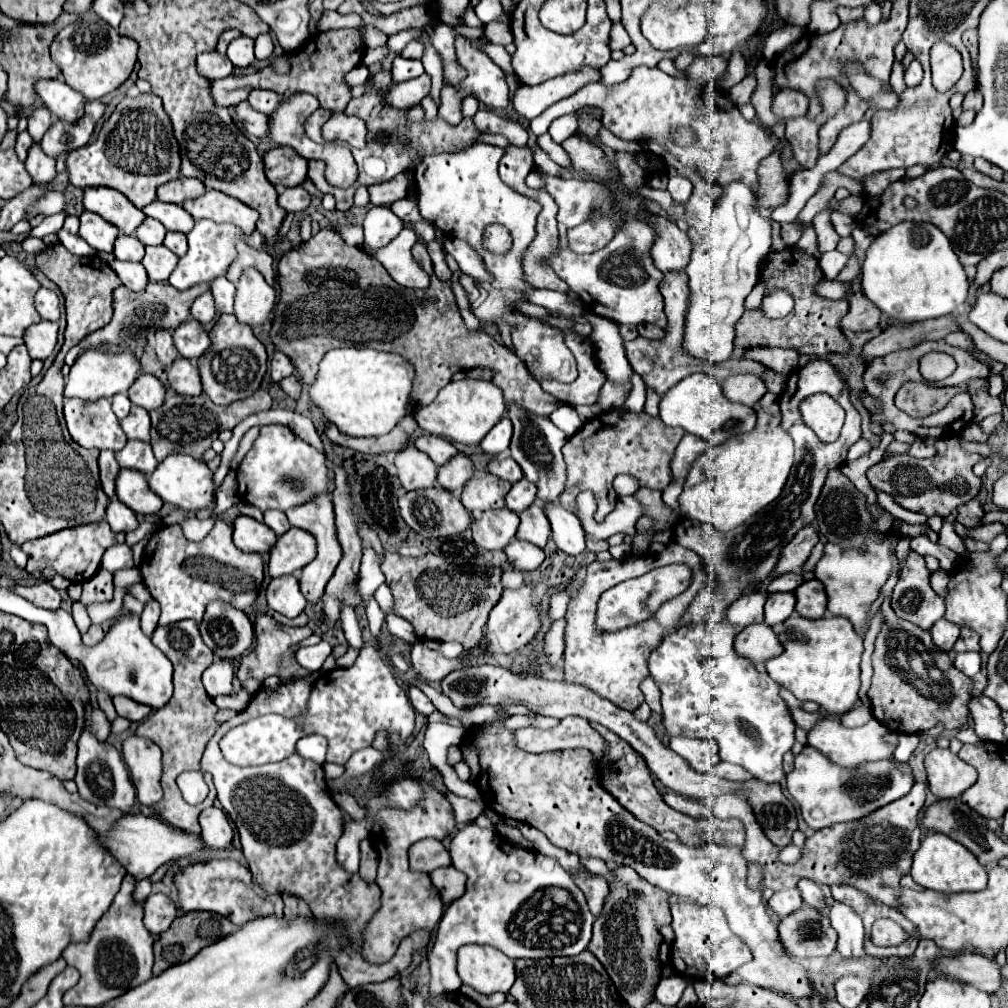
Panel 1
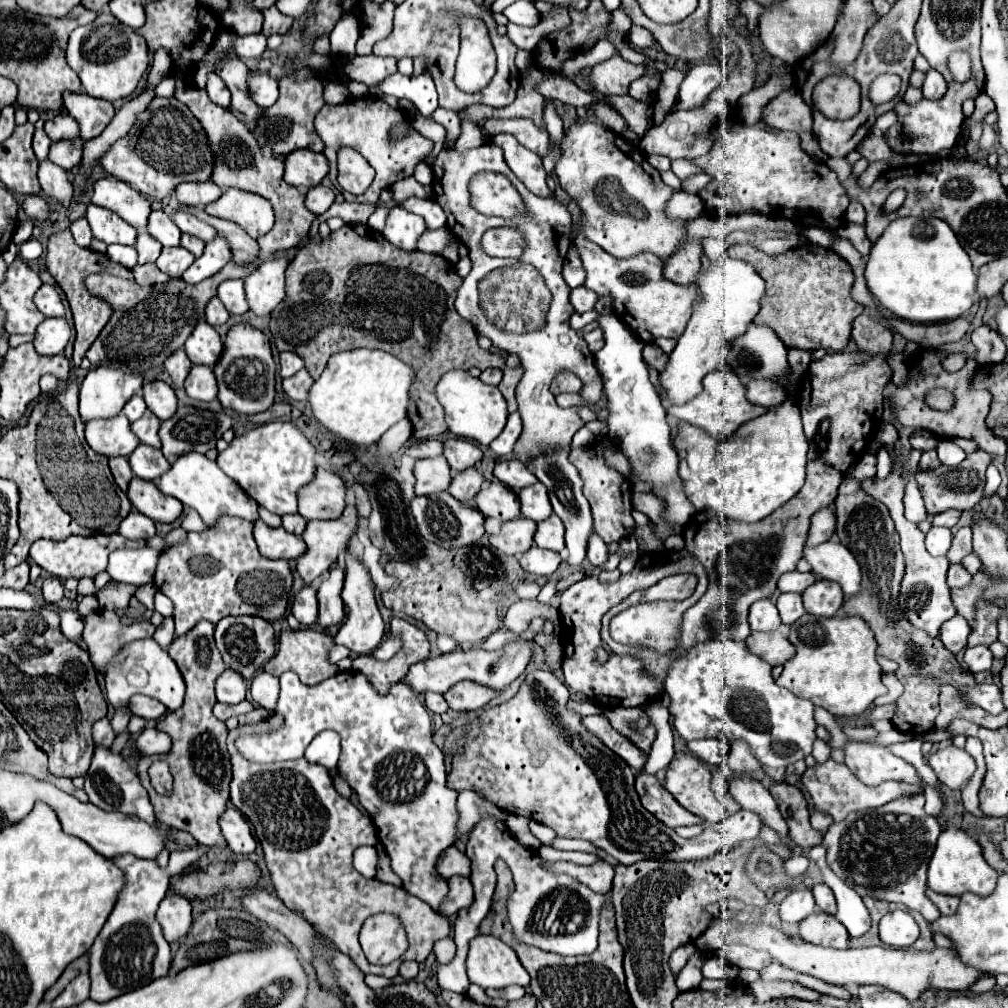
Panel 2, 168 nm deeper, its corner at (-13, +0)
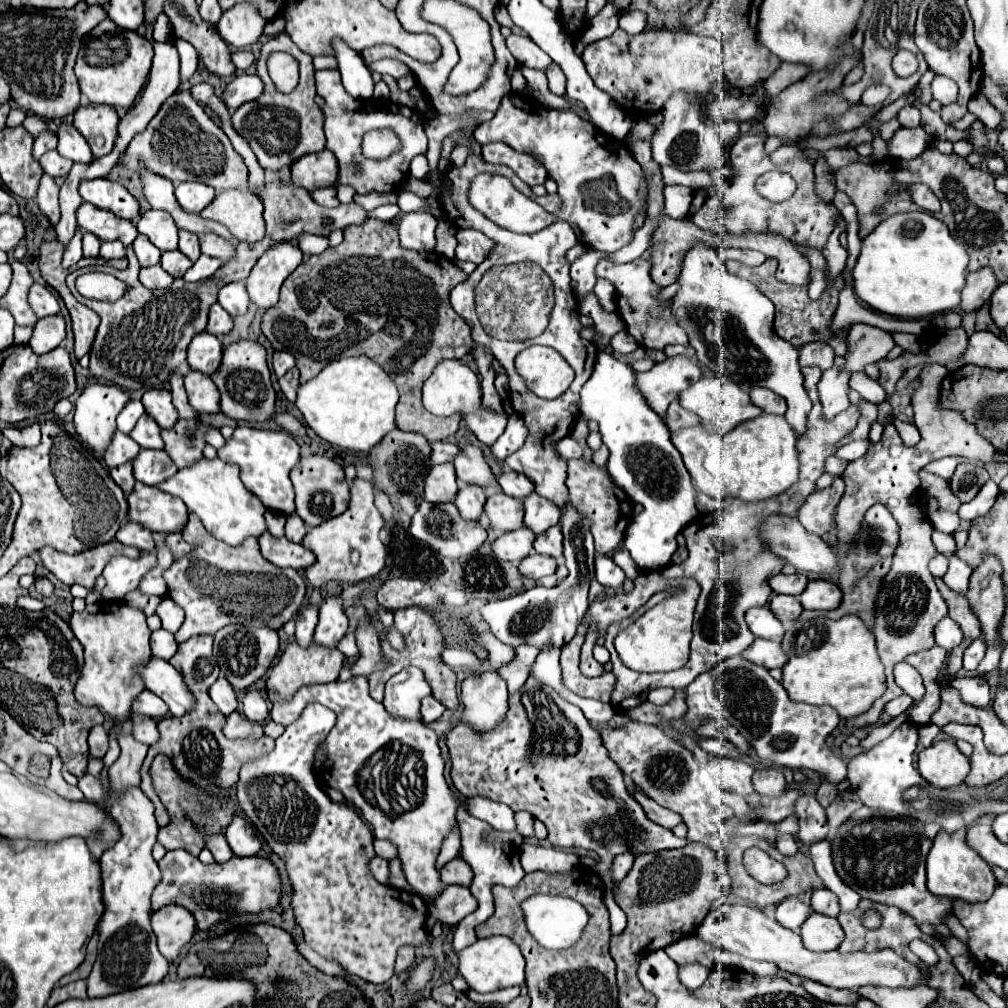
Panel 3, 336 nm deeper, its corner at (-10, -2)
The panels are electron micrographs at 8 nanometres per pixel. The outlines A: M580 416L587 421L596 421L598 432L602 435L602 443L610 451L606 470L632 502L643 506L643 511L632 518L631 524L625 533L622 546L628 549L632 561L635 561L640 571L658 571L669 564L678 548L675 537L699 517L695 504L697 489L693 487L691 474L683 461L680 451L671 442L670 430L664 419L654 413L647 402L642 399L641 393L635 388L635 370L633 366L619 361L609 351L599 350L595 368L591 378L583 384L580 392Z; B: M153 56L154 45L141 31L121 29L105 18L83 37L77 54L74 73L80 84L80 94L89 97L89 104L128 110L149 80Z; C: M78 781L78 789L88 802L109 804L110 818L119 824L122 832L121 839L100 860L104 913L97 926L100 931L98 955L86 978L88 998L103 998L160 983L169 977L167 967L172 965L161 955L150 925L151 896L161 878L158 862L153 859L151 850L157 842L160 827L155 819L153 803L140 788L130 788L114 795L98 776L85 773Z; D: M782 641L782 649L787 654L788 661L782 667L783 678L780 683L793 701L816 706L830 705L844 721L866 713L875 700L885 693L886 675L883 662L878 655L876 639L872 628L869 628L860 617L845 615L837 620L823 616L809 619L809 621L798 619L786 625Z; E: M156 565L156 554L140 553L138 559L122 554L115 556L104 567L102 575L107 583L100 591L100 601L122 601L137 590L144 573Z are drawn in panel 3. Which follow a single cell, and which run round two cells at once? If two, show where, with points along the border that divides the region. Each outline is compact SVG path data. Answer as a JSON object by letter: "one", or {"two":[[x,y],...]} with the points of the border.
{"A":"one","B":"one","C":"one","D":"one","E":"one"}

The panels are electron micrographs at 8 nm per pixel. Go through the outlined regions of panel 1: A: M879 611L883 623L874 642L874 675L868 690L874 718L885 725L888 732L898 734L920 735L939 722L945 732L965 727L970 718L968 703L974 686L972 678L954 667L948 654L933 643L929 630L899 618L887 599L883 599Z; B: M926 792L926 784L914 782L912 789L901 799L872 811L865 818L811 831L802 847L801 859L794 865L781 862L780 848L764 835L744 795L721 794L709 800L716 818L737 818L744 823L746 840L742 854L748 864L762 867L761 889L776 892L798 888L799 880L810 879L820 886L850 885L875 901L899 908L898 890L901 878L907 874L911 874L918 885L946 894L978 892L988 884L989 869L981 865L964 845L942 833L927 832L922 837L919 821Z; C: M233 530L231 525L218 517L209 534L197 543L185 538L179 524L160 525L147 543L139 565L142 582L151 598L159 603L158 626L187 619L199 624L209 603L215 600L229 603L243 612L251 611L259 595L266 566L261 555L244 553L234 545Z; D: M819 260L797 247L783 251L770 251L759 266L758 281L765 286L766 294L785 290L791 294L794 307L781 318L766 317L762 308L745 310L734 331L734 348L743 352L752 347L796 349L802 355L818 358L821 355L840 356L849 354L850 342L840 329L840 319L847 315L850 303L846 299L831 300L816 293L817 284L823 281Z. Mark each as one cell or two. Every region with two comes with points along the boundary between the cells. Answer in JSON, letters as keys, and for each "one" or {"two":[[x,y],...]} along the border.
{"A":"one","B":{"two":[[922,837],[919,840],[918,848],[912,855],[910,873]]},"C":"one","D":"one"}

